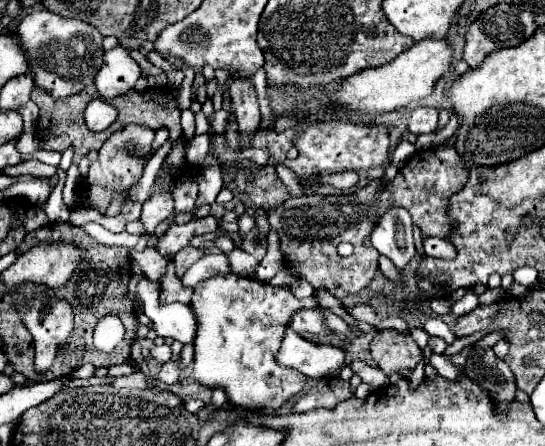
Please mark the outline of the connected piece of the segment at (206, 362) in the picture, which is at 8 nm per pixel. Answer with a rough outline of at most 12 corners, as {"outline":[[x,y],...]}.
{"outline":[[234,272],[194,286],[194,378],[272,414],[306,384],[274,354],[290,288]]}

